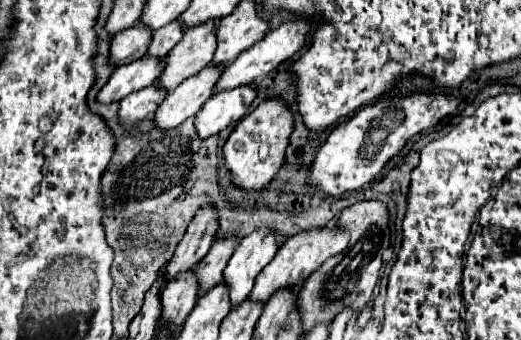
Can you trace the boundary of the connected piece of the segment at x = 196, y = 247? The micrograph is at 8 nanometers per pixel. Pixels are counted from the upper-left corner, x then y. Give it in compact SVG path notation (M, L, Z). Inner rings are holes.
M206 206L204 210L200 210L194 216L184 238L176 246L172 260L166 264L164 284L172 282L172 278L176 278L178 274L184 274L190 268L194 268L208 254L216 228L218 228L218 218L216 218L216 210L212 206Z

